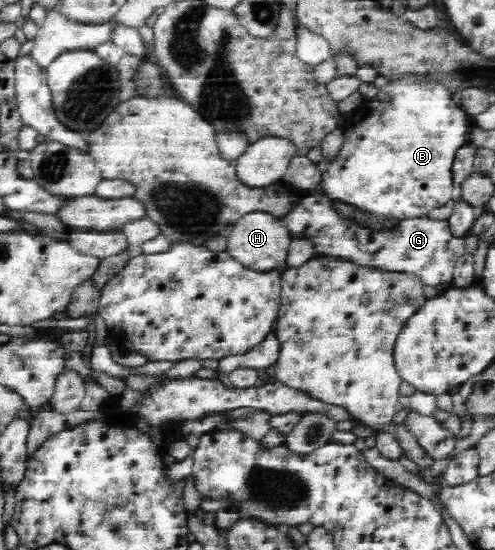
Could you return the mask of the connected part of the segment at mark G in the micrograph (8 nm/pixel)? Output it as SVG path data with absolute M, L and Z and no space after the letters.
M322 192L303 195L303 200L298 202L299 204L294 205L293 210L283 218L285 220L285 227L291 231L291 238L305 237L313 241L318 256L323 254L336 257L341 256L343 260L351 260L351 262L357 262L361 266L373 266L384 271L415 275L423 283L423 286L439 286L443 282L451 284L453 269L457 259L465 254L467 235L453 235L452 228L449 227L449 221L445 219L435 220L428 216L412 218L400 220L399 226L391 229L373 230L366 226L361 226L351 219L341 217L332 207L332 201Z

